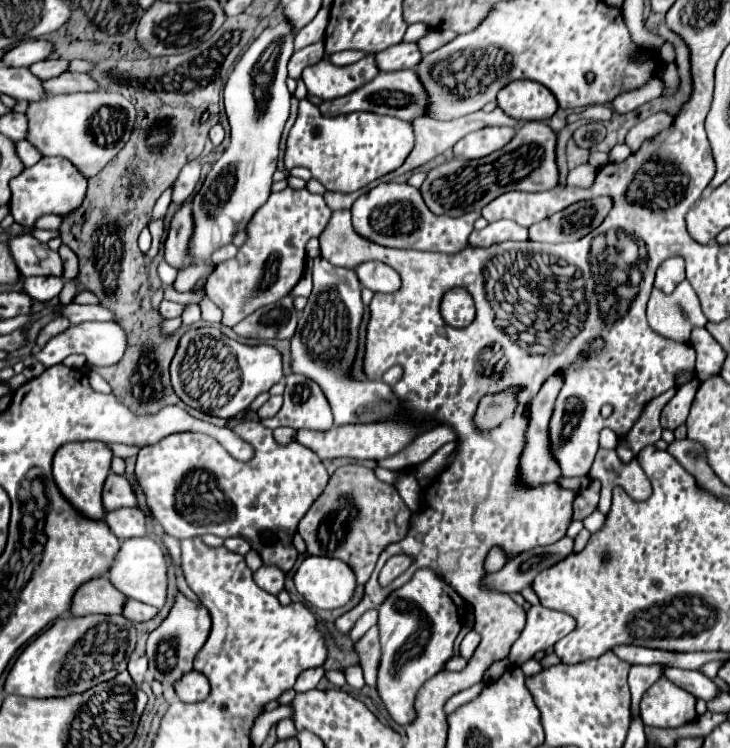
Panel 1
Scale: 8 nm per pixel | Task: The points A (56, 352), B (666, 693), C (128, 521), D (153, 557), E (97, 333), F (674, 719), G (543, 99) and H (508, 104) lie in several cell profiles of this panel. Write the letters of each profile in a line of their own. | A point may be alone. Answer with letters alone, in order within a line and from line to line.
A E
B F
C
D
G H

